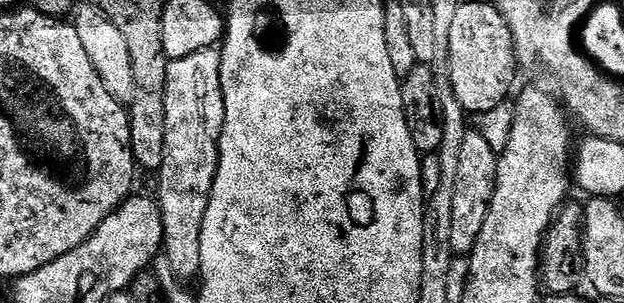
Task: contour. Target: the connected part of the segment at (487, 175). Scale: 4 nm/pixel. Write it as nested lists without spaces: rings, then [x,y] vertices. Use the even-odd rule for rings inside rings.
[[[480,129],[462,133],[461,147],[455,159],[457,171],[453,174],[453,211],[449,214],[449,246],[457,254],[468,256],[483,232],[483,220],[487,220],[489,205],[493,199],[493,187],[497,183],[497,160],[499,154],[487,144]]]

